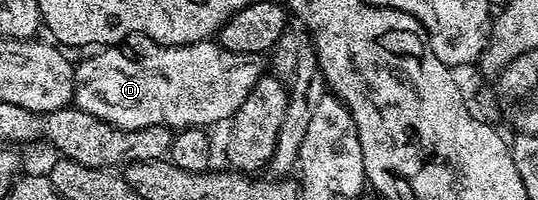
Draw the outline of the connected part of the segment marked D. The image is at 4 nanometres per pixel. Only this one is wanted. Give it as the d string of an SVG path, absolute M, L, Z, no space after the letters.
M216 40L197 41L194 45L163 45L149 47L142 57L128 57L121 47L105 47L93 51L75 69L75 105L95 115L116 129L142 129L152 125L168 125L174 131L190 127L209 127L216 121L228 122L239 111L243 99L259 79L266 76L267 61L262 54L243 55L222 49Z

